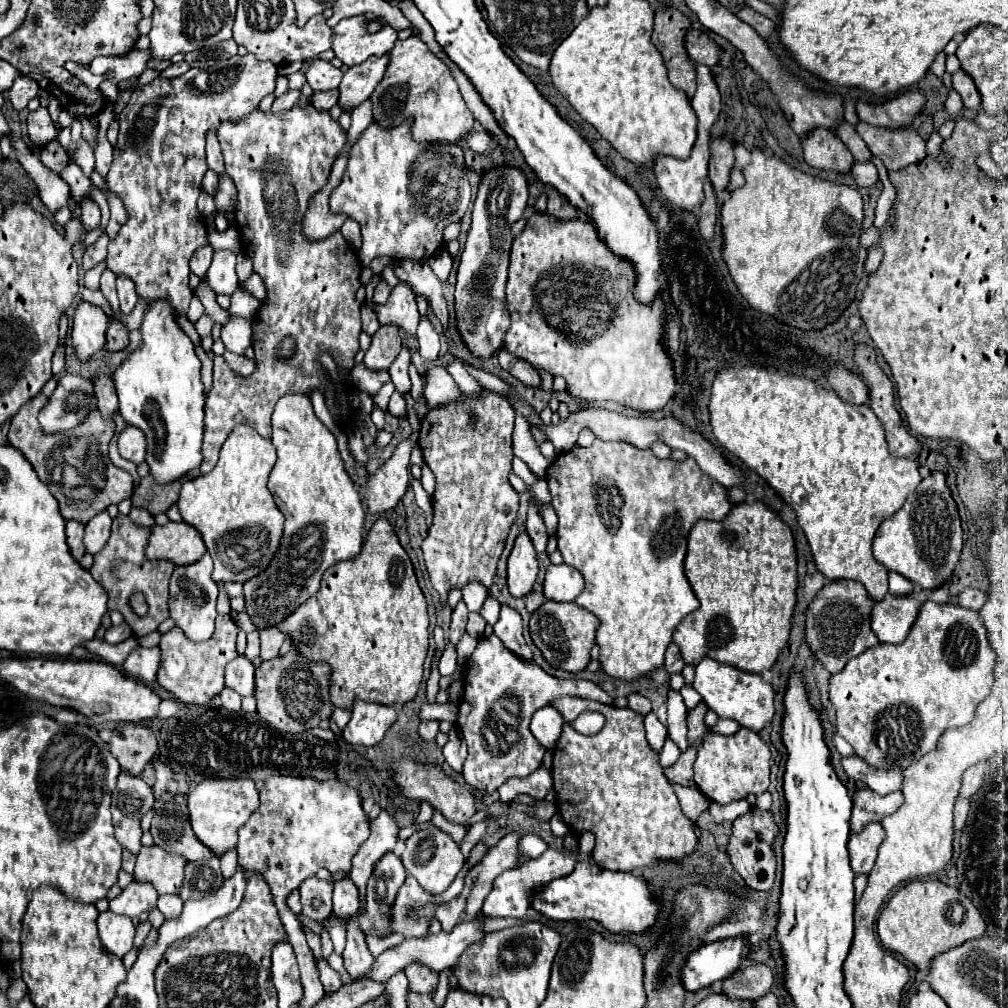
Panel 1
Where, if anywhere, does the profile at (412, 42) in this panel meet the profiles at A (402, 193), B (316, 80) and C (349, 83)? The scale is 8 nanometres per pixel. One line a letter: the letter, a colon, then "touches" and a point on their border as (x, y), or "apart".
A: touches (410, 131)
B: apart
C: touches (383, 75)

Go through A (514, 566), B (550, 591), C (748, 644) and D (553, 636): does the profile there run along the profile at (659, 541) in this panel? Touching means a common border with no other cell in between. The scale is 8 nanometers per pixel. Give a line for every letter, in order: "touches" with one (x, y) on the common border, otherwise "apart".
A: apart
B: touches (581, 574)
C: touches (686, 552)
D: touches (593, 614)

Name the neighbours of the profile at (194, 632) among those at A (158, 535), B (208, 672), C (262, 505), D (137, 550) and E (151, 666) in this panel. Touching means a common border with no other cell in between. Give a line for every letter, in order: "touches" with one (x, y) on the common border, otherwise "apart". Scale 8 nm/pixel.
A: touches (191, 563)
B: touches (194, 640)
C: touches (212, 567)
D: touches (169, 592)
E: apart

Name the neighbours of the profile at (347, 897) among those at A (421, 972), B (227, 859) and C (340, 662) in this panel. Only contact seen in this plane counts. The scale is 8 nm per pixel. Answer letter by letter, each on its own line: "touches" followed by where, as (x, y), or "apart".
A: apart
B: apart
C: apart

